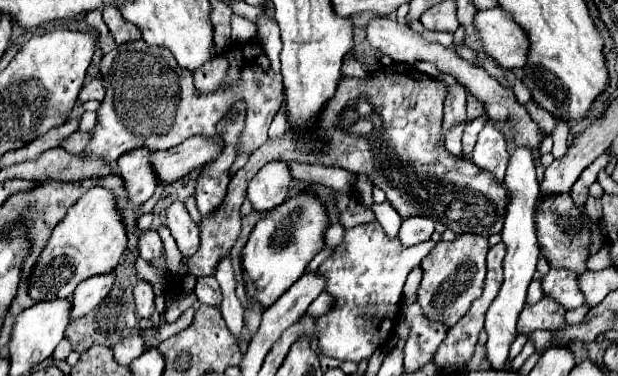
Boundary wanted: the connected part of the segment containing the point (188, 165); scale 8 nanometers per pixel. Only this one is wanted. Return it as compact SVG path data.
M236 111L226 113L218 125L216 125L216 135L214 137L202 137L194 135L186 139L184 143L166 149L166 151L154 151L152 155L152 165L156 167L156 175L164 183L172 183L182 179L184 175L190 175L194 169L200 169L208 161L214 161L222 149L224 149L224 139L222 139L222 129L236 119Z

